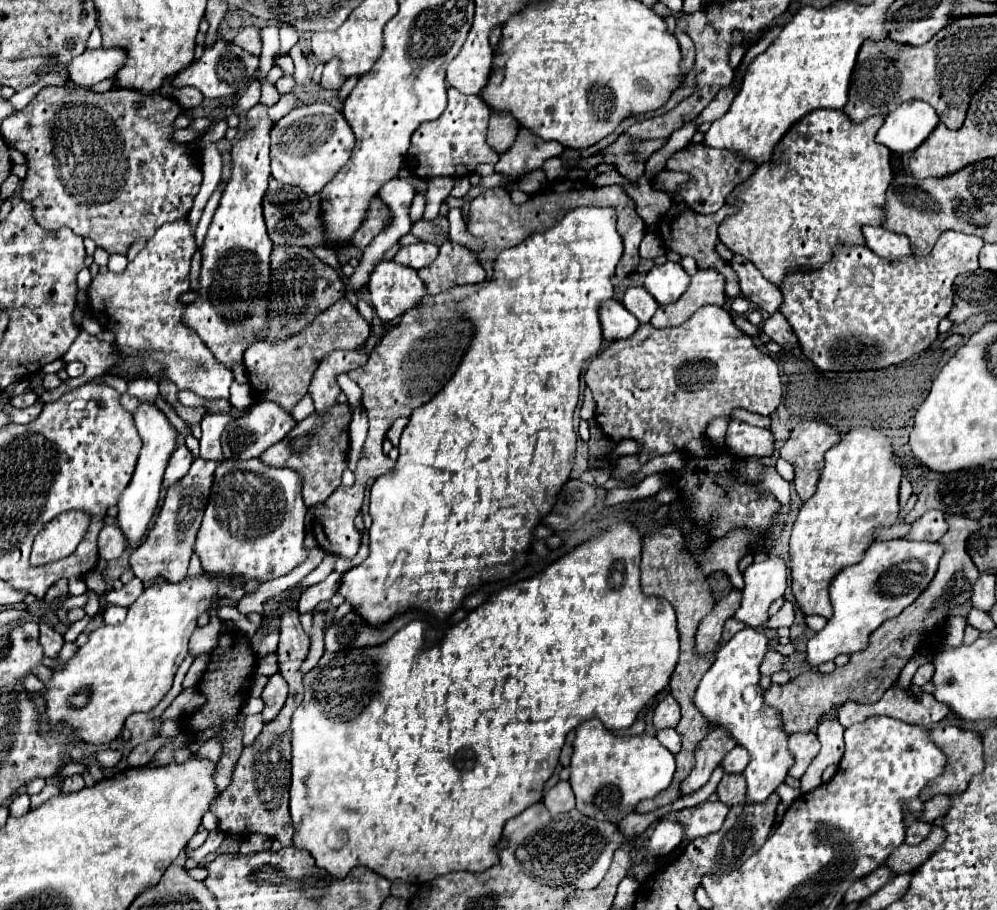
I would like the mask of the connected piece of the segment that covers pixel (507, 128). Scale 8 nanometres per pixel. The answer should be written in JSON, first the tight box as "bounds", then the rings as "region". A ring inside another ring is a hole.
{"bounds":[487,113,517,155],"region":[[[493,113],[489,119],[489,129],[487,129],[489,147],[493,147],[493,151],[503,155],[513,145],[515,137],[517,137],[517,123],[511,117]]]}

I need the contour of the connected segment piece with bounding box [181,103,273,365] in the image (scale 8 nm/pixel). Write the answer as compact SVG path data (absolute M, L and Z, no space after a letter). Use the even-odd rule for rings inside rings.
M255 105L247 113L251 127L245 137L233 147L233 173L223 191L213 223L201 247L201 275L197 299L189 303L181 315L189 329L209 347L217 361L233 365L241 361L243 351L255 341L255 335L265 329L265 311L269 305L269 255L273 249L267 237L261 199L267 191L269 169L269 131L273 121L265 105Z

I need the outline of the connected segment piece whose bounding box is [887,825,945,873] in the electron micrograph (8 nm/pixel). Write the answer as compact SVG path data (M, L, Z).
M933 825L931 835L917 847L911 845L899 845L891 859L887 861L887 867L893 867L895 873L911 873L915 871L921 863L925 863L925 859L929 859L929 855L933 855L933 851L937 851L937 847L941 847L941 843L945 841L945 829Z

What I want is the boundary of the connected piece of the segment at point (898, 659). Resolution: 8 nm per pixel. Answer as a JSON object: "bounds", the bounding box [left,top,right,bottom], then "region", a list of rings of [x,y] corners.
{"bounds":[765,513,981,735],"region":[[[962,513],[947,515],[945,519],[949,531],[939,541],[945,547],[945,553],[939,561],[939,569],[933,583],[929,583],[929,587],[921,593],[921,597],[917,597],[913,605],[909,605],[901,615],[897,615],[897,619],[889,619],[889,623],[877,627],[865,651],[851,655],[845,667],[837,667],[829,675],[823,675],[819,671],[809,671],[809,673],[801,673],[797,679],[793,679],[787,685],[773,683],[771,689],[765,691],[765,701],[781,713],[785,731],[789,735],[813,731],[825,713],[829,713],[835,707],[841,707],[845,701],[877,703],[883,697],[883,693],[897,681],[905,663],[921,649],[927,635],[935,631],[949,617],[953,607],[971,599],[973,583],[979,579],[979,571],[975,563],[969,559],[965,543],[971,533],[979,531],[981,525],[978,520],[970,519]]]}

